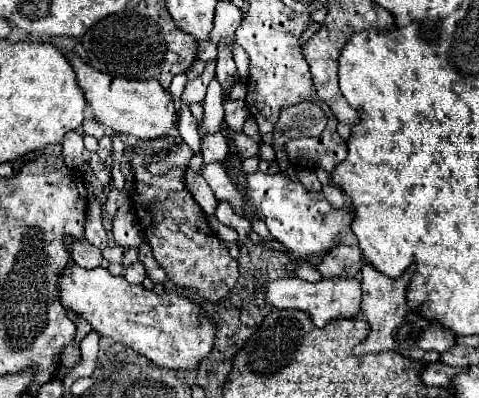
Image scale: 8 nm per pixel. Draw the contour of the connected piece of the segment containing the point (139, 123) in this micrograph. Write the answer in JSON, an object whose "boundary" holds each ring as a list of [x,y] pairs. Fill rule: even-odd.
{"boundary":[[[67,52],[71,60],[77,82],[85,92],[87,104],[93,108],[97,122],[113,128],[117,134],[133,136],[137,140],[155,140],[159,136],[175,136],[177,130],[177,108],[171,94],[157,80],[125,80],[103,74],[89,64],[85,64],[73,52]]]}

